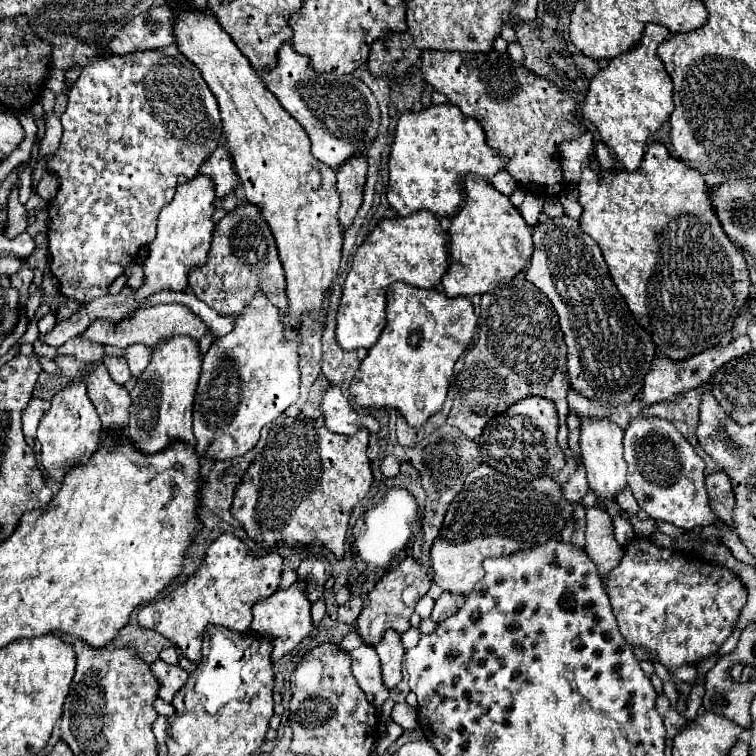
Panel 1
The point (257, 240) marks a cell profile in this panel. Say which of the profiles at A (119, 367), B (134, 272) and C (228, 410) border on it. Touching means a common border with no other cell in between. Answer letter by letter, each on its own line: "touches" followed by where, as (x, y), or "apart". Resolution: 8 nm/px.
A: apart
B: apart
C: touches (267, 298)

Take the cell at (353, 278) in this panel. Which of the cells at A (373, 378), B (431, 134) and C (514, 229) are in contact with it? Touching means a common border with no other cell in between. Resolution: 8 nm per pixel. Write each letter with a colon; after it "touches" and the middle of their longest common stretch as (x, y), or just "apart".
A: touches (385, 304)
B: touches (417, 211)
C: touches (448, 258)

